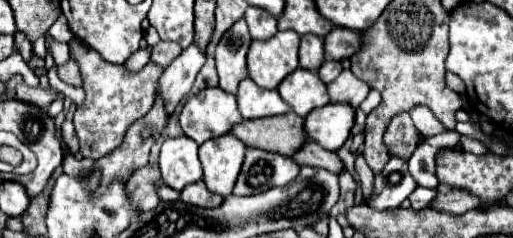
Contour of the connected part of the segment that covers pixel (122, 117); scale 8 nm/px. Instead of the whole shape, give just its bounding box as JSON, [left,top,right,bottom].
[71,40,163,160]

